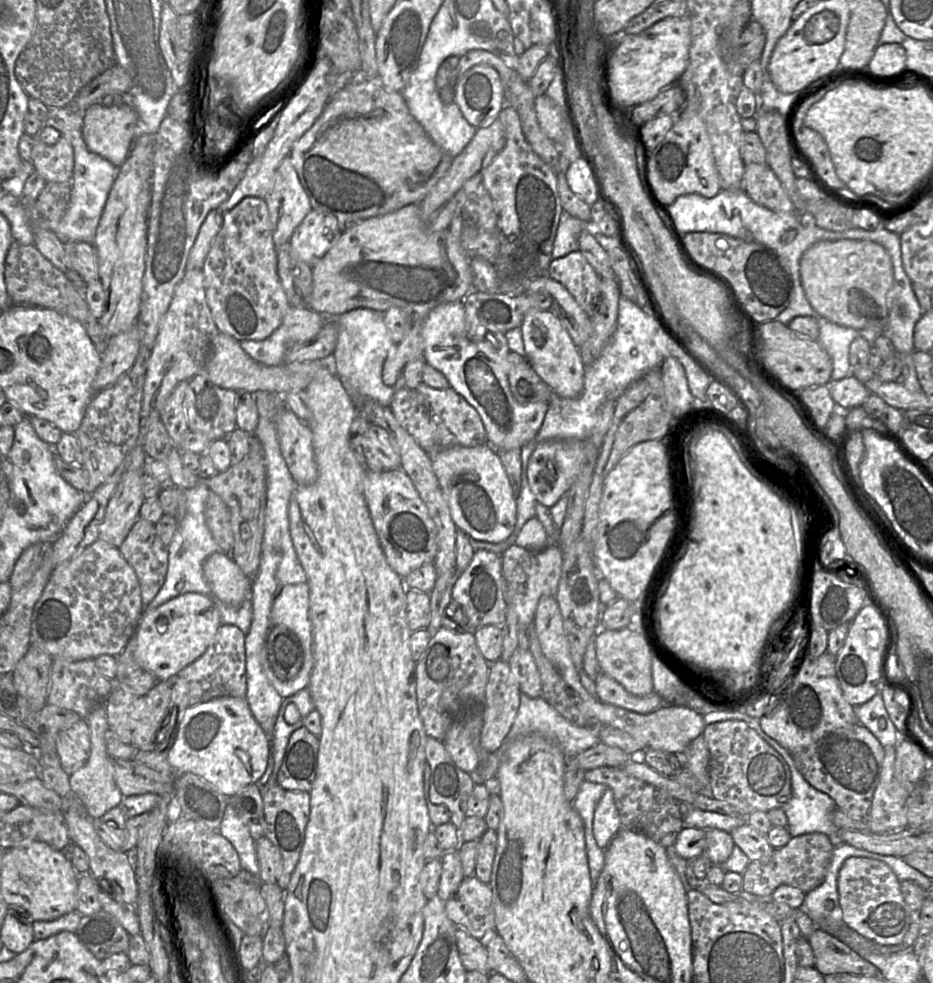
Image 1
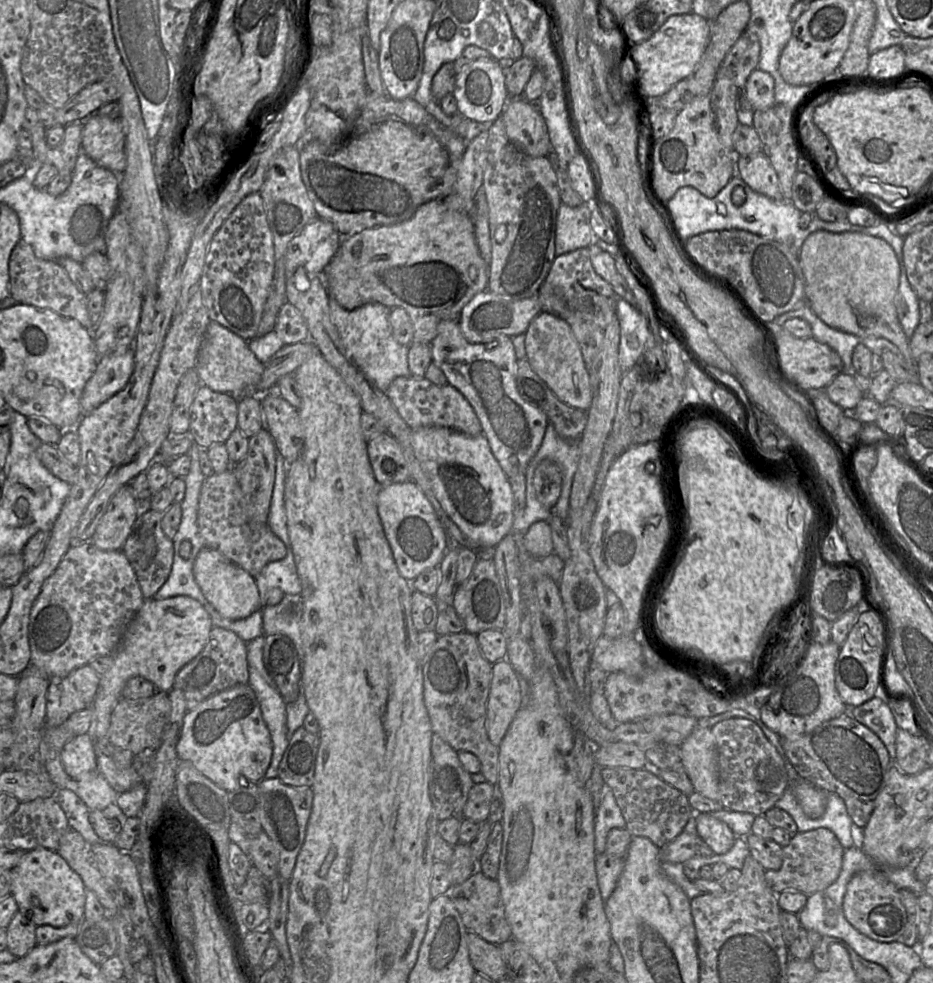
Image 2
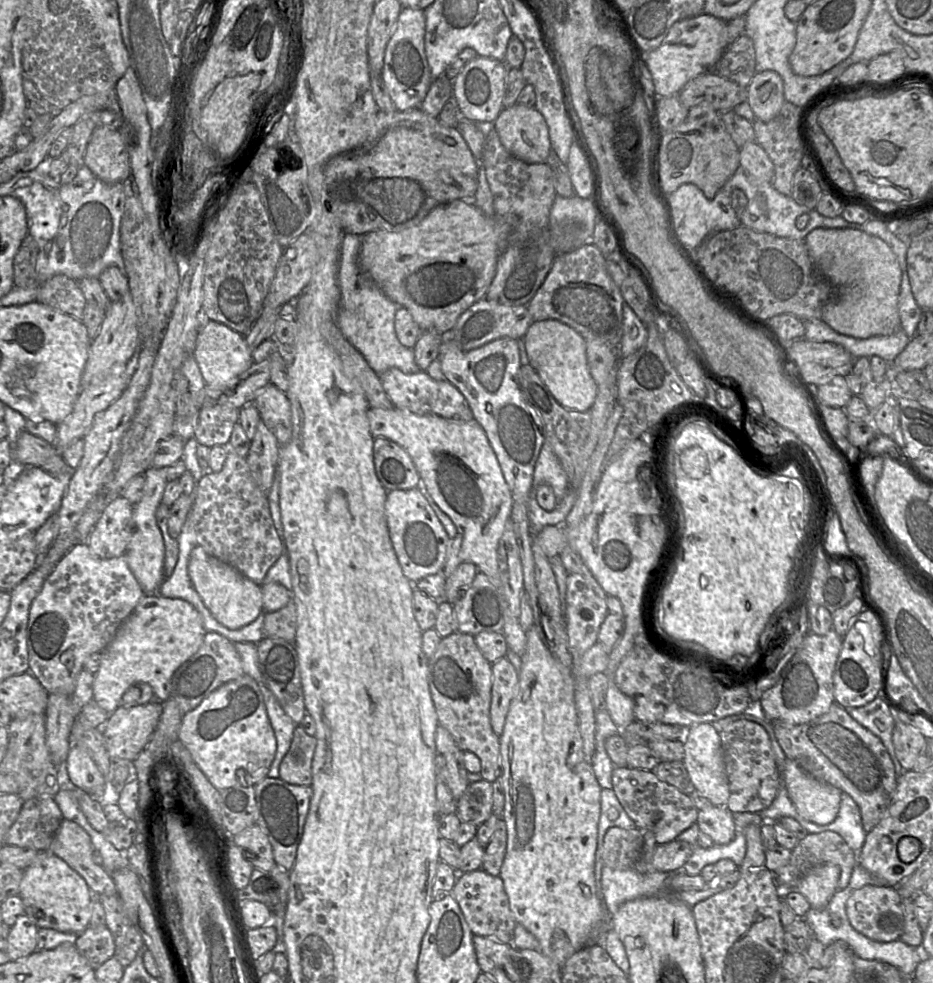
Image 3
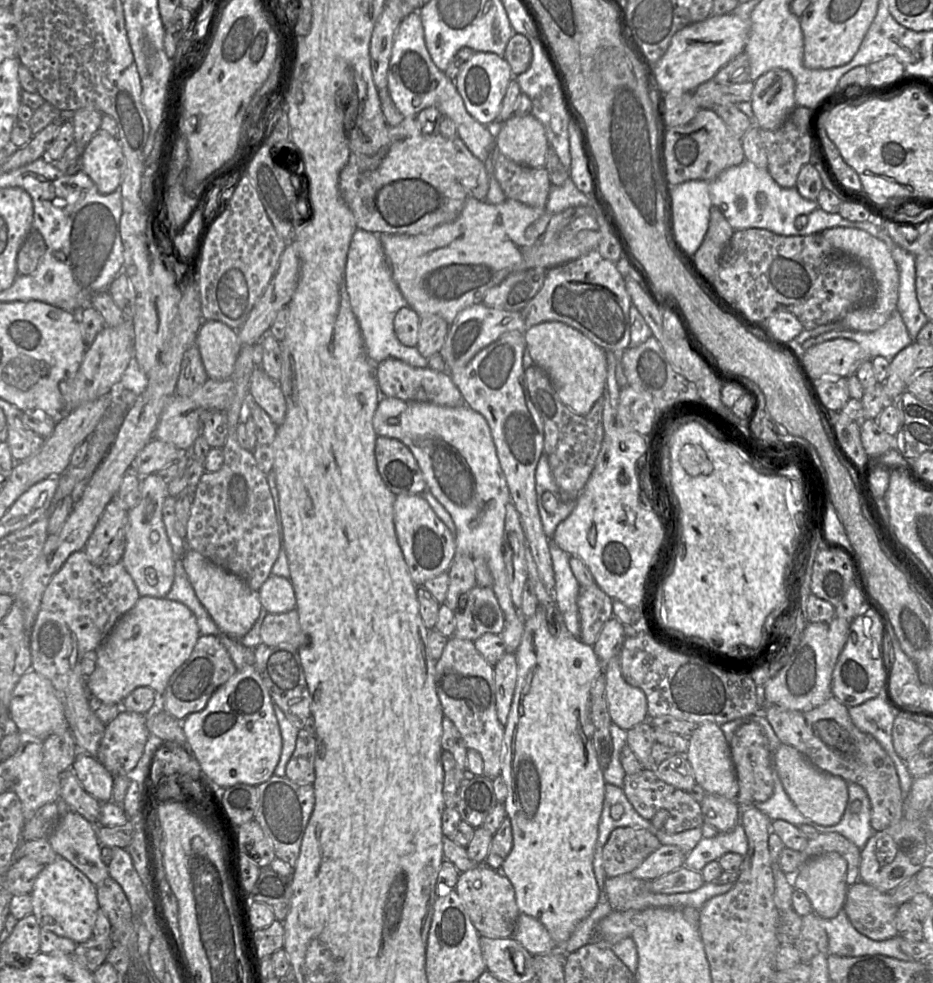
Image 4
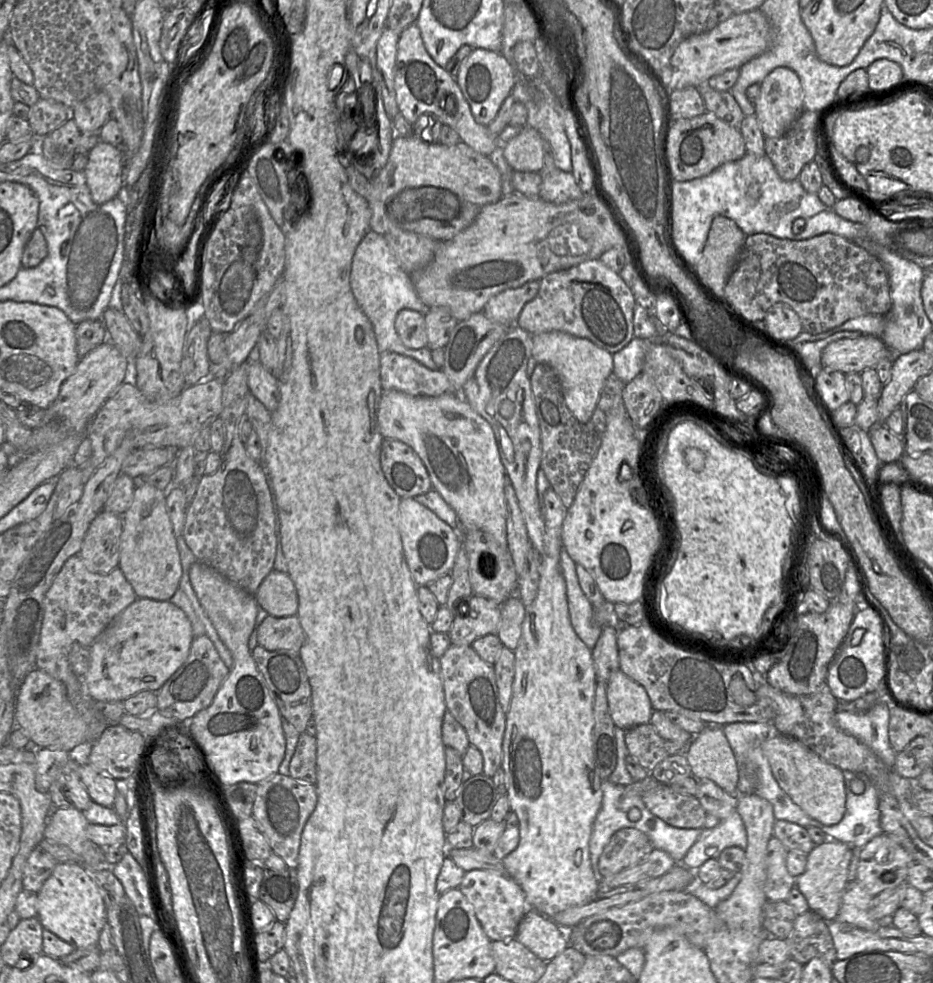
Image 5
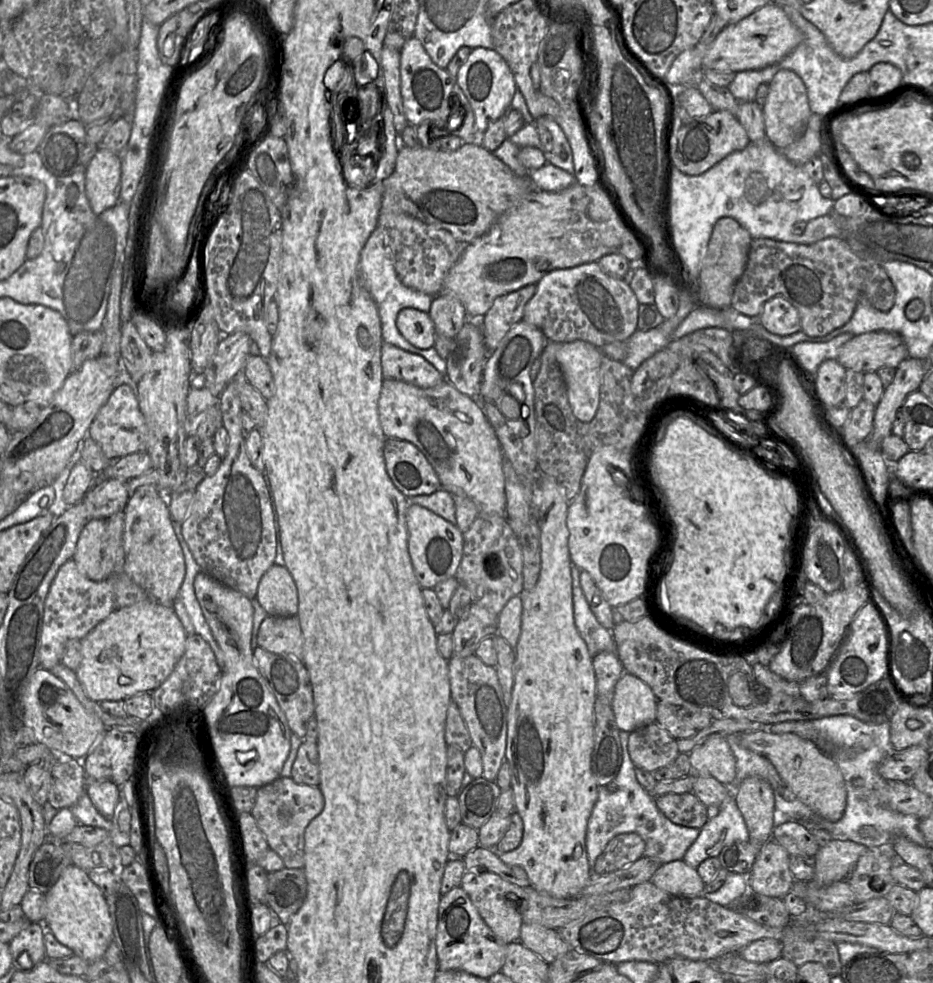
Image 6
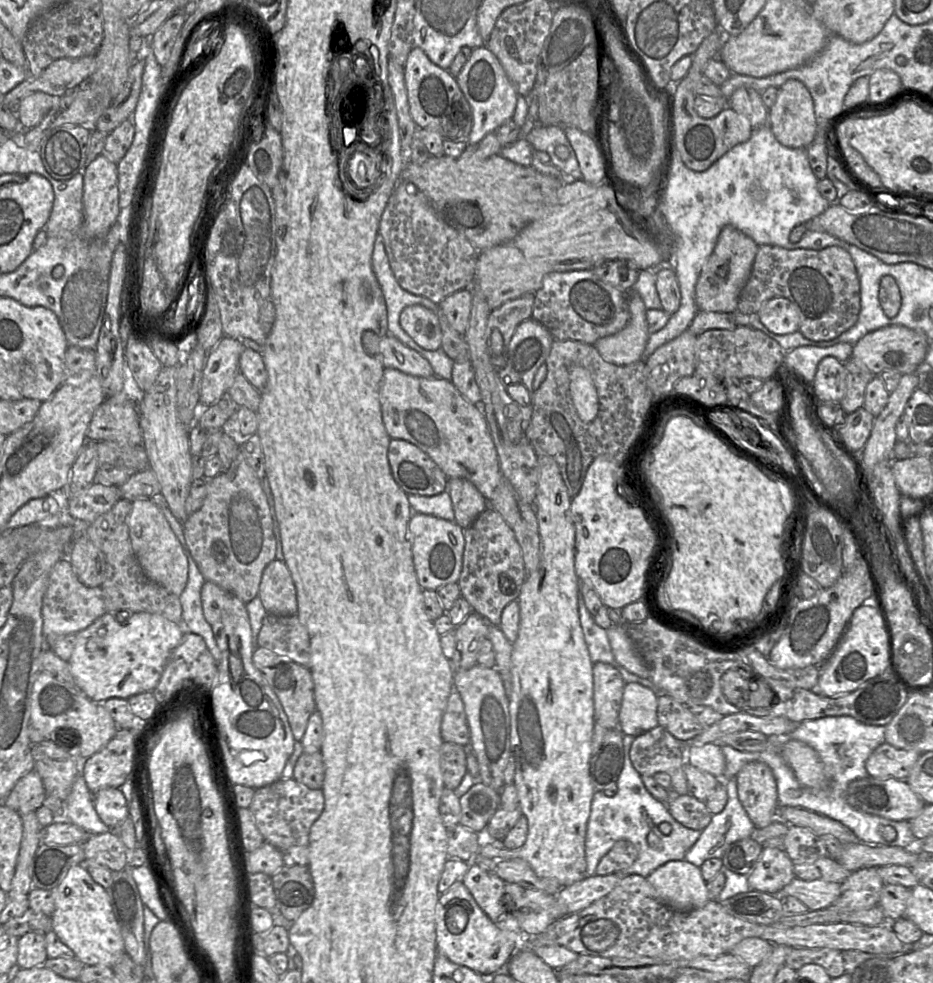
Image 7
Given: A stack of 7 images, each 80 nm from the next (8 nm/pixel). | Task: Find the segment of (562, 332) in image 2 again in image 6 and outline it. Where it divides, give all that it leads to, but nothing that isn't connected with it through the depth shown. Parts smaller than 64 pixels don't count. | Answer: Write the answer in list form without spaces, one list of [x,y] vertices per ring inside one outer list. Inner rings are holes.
[[[573,341],[555,344],[555,359],[562,371],[566,386],[568,401],[574,416],[583,423],[589,423],[594,418],[600,400],[599,370],[603,357],[600,349],[586,341]]]

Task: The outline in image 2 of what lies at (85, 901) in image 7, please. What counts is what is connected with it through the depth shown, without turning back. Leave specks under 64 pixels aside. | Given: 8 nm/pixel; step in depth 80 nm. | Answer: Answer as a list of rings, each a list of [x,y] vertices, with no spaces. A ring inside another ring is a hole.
[[[43,847],[26,851],[20,862],[11,869],[11,896],[16,900],[20,913],[26,915],[36,926],[50,925],[64,927],[71,923],[81,923],[84,918],[86,888],[80,876],[57,853]]]

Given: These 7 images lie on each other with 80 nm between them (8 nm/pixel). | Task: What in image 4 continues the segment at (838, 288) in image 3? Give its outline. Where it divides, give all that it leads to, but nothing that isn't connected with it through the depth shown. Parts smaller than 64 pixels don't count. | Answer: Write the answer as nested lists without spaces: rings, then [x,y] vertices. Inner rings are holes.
[[[833,227],[824,230],[821,235],[833,247],[867,267],[875,281],[873,300],[866,305],[851,309],[840,321],[843,329],[865,333],[879,329],[887,322],[893,311],[897,309],[898,301],[899,270],[889,248],[880,239],[857,228]]]

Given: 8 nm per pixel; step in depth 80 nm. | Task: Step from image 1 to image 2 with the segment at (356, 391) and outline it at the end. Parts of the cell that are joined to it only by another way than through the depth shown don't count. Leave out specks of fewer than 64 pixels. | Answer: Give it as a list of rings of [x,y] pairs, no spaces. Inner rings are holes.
[[[330,296],[329,306],[331,320],[338,330],[346,357],[376,388],[382,392],[386,392],[395,378],[412,376],[408,366],[409,347],[398,343],[392,333],[392,328],[389,322],[389,314],[392,308],[388,308],[380,303],[368,303],[354,310],[346,310]]]

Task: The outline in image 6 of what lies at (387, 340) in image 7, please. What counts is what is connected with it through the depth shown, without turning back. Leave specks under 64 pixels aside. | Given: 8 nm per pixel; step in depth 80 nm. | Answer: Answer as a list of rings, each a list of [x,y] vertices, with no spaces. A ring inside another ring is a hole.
[[[383,342],[381,366],[384,379],[396,379],[419,388],[432,388],[446,381],[422,356]]]

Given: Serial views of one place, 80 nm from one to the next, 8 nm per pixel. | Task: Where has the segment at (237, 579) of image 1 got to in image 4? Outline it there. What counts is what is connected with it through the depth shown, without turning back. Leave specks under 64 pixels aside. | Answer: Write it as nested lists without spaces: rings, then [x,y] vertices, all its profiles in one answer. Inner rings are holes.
[[[194,549],[186,552],[183,567],[196,596],[219,629],[235,640],[246,635],[256,623],[262,609],[259,592],[252,590],[239,576],[216,565]]]

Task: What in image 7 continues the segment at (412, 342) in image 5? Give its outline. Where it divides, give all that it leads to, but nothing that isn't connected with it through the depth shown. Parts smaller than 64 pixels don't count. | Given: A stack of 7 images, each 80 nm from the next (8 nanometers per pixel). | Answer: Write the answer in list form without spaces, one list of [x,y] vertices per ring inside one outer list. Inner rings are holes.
[[[410,305],[400,314],[403,330],[423,349],[441,348],[442,330],[438,315],[422,305]]]

